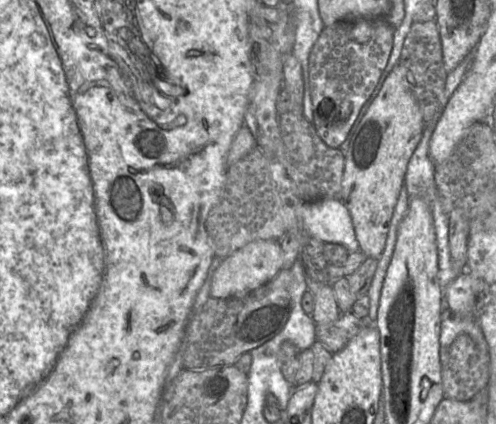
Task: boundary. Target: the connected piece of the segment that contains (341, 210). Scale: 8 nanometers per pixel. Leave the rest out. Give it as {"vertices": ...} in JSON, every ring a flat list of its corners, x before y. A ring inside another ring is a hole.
{"vertices":[[324,198,305,202,300,219,308,237,342,244,349,253,360,251,351,215,341,200]]}

